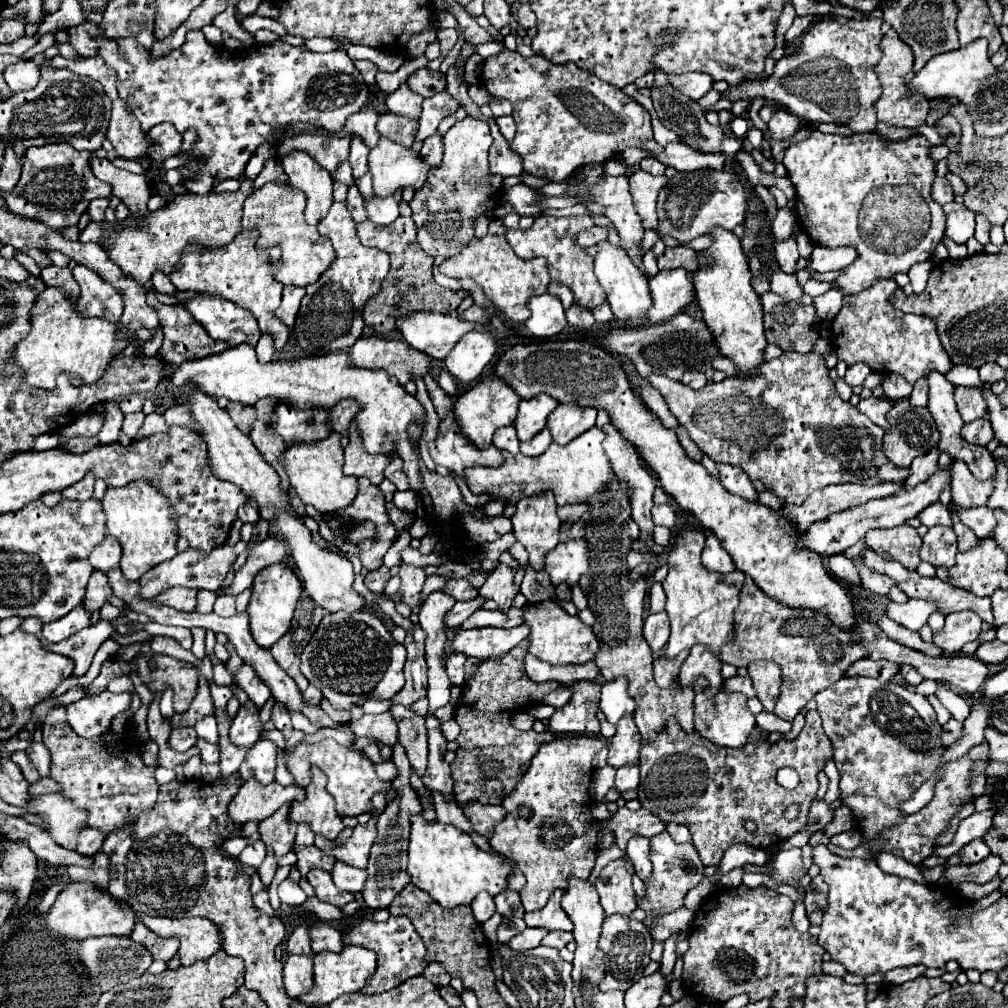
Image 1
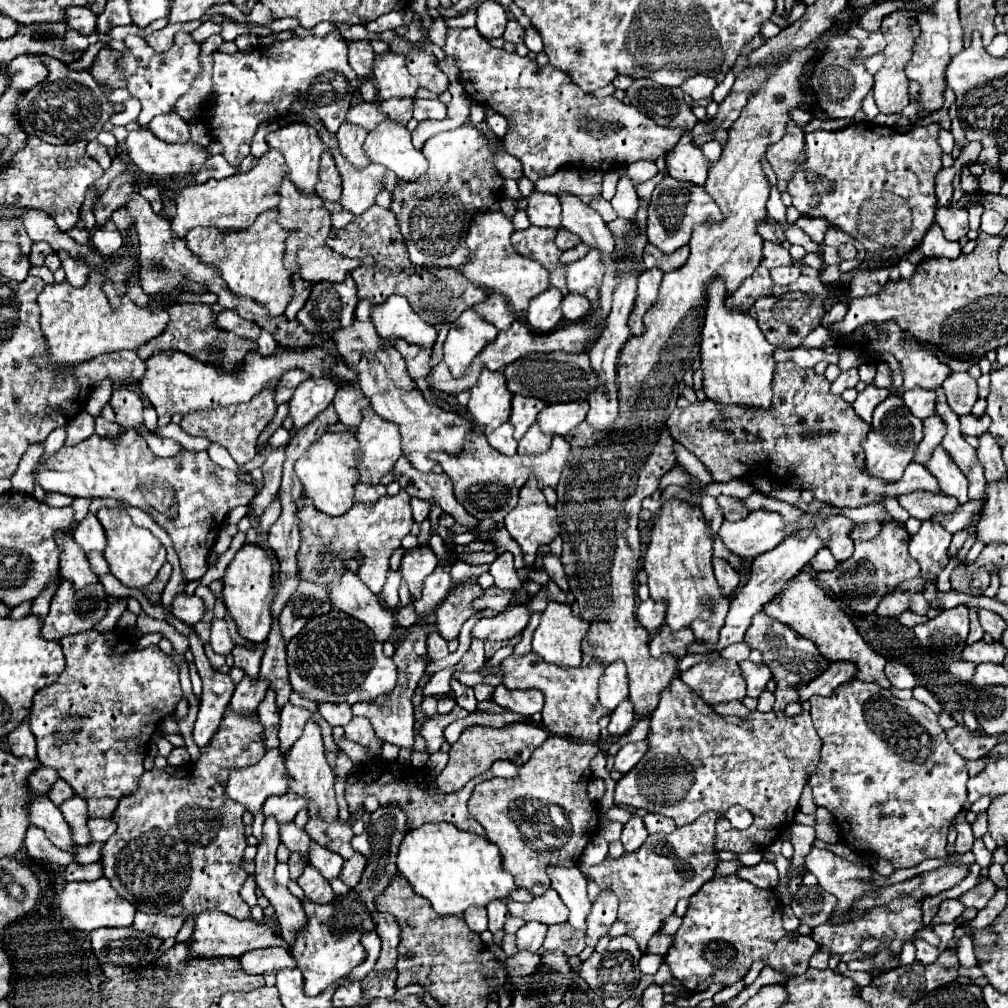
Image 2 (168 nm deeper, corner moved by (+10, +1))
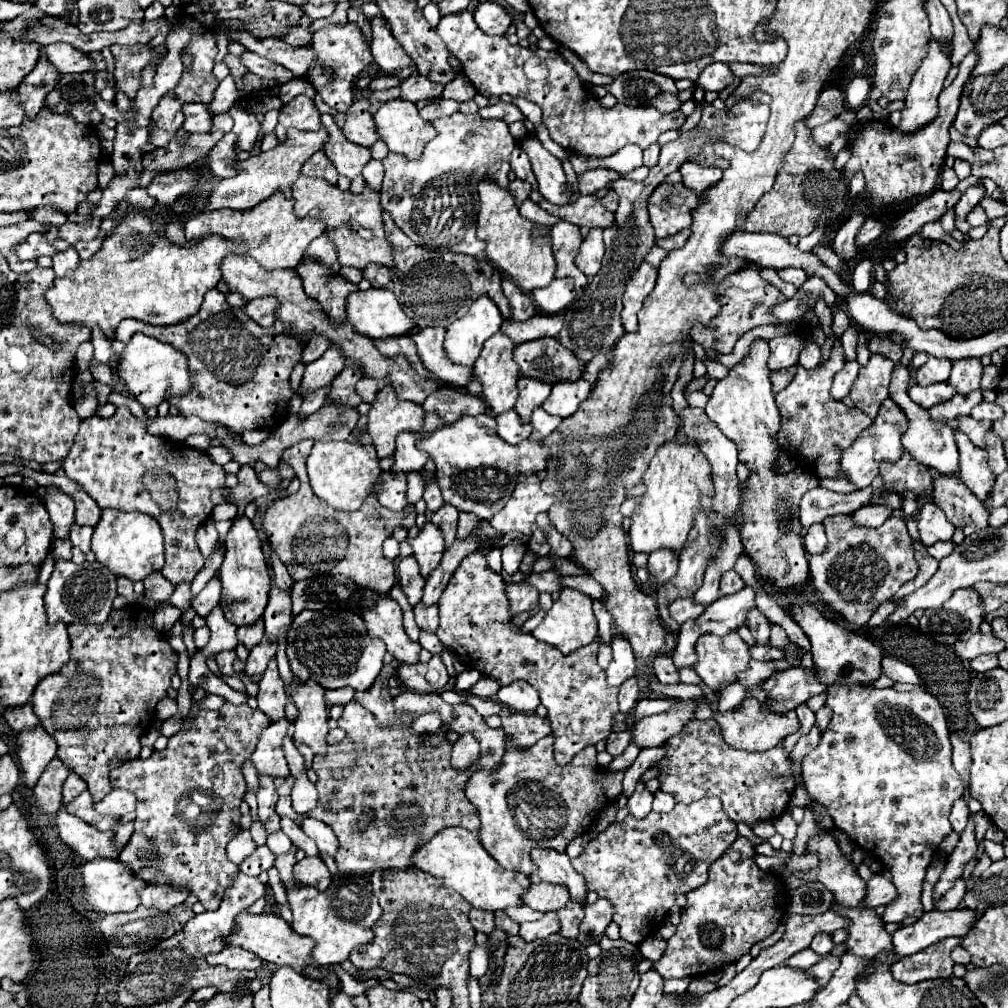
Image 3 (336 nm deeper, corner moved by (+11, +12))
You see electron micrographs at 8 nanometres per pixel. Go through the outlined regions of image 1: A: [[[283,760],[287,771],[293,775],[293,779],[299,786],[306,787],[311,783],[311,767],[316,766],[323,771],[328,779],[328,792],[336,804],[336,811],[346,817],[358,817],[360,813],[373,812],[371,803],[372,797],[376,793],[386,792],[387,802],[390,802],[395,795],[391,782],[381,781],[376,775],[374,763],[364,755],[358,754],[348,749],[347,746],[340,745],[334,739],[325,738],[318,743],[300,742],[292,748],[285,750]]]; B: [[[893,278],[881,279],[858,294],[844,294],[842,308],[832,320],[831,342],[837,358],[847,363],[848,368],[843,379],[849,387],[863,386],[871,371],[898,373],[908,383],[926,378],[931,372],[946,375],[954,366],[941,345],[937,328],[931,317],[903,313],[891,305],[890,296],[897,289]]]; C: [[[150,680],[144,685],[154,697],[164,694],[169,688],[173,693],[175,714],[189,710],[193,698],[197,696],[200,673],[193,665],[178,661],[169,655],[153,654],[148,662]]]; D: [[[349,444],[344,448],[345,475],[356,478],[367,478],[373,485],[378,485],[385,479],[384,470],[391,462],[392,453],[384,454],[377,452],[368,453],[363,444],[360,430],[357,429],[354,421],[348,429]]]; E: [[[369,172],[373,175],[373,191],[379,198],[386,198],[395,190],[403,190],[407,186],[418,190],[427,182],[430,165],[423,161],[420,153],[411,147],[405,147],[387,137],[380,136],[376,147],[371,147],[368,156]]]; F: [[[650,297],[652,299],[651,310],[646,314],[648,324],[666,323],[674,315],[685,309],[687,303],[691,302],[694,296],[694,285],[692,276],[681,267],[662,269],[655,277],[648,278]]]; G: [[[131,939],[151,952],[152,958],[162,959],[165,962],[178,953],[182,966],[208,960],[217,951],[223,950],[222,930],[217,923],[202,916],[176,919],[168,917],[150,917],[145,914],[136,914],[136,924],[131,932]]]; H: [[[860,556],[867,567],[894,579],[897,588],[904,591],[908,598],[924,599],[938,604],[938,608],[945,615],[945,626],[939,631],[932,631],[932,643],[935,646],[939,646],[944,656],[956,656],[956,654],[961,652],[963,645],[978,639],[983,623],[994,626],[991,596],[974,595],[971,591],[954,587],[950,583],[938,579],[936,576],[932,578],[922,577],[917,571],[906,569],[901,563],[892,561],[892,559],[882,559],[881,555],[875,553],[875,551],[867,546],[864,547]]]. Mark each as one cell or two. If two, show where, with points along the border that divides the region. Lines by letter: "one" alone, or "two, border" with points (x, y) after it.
A: one
B: two, border (848, 365), (861, 361), (871, 370)
C: one
D: one
E: one
F: one
G: two, border (136, 922), (142, 922), (164, 937), (175, 937), (179, 941), (178, 952)
H: two, border (945, 616), (950, 612), (970, 609), (983, 622)

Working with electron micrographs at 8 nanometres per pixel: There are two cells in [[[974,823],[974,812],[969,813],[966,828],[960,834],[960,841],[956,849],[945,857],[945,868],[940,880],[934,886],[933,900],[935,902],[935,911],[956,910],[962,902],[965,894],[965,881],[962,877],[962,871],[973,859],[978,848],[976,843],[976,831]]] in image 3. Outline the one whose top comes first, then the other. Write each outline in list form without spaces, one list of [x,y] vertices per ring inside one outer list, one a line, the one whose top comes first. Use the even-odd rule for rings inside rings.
[[[974,812],[969,813],[968,823],[966,828],[960,834],[960,841],[956,845],[956,849],[945,857],[945,868],[940,880],[936,882],[934,886],[933,900],[939,899],[941,895],[944,895],[948,888],[954,884],[955,879],[962,875],[962,871],[968,865],[968,862],[973,859],[974,854],[978,848],[976,843],[976,831],[974,823]]]
[[[958,876],[955,879],[954,884],[948,888],[948,891],[936,900],[934,904],[935,911],[946,912],[956,910],[964,898],[965,892],[964,877]]]

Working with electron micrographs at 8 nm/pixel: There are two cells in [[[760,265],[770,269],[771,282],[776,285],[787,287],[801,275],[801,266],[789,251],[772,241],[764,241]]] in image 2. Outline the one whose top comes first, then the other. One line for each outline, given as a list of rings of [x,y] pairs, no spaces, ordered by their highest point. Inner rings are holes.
[[[764,241],[762,250],[762,260],[760,265],[771,269],[779,266],[790,266],[798,264],[796,260],[790,256],[789,251],[781,244],[772,241]]]
[[[798,263],[796,265],[779,266],[771,268],[770,269],[771,282],[775,283],[776,285],[787,287],[788,285],[791,284],[791,282],[795,282],[795,280],[799,278],[799,275],[801,275],[800,267],[801,266]]]

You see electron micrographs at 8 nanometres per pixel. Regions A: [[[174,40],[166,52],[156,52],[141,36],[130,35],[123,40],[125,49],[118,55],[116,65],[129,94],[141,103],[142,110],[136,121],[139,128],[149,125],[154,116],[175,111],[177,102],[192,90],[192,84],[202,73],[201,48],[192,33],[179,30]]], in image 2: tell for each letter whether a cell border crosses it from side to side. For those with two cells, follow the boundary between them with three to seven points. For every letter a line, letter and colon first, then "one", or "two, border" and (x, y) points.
A: one

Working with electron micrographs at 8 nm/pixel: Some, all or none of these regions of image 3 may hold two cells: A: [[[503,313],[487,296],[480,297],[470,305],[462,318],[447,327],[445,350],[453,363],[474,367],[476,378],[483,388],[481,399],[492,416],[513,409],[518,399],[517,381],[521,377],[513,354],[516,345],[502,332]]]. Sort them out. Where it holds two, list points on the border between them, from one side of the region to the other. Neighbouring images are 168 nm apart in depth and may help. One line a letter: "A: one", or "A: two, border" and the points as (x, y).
A: two, border (500, 330), (492, 334), (483, 343), (473, 366)

